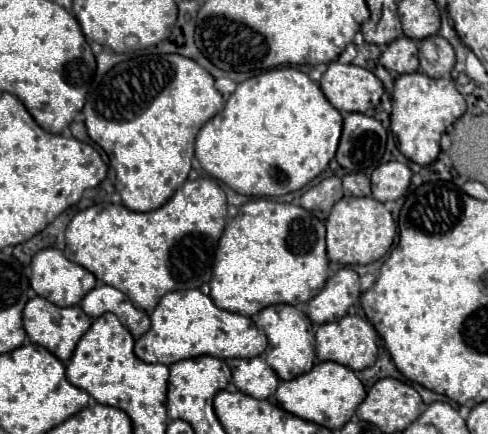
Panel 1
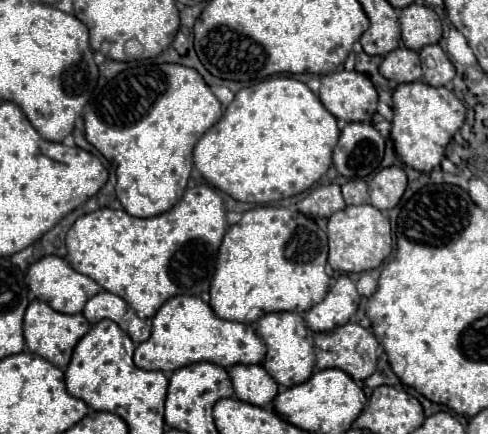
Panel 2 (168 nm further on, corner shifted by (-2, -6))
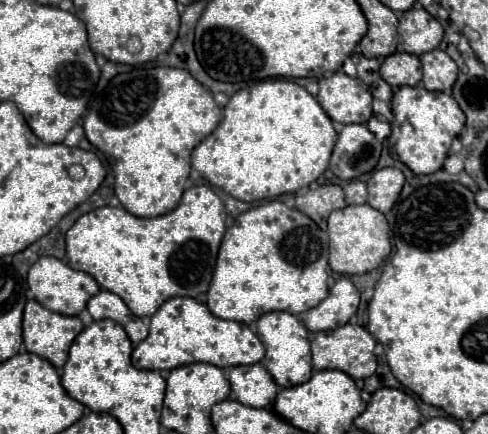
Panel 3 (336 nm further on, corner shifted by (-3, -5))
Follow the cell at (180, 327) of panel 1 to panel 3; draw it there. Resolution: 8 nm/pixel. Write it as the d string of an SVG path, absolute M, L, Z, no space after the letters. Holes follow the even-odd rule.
M172 297L152 315L148 337L132 351L132 365L136 369L170 371L190 363L210 363L216 367L252 365L262 357L264 345L250 327L214 317L204 303L192 297Z

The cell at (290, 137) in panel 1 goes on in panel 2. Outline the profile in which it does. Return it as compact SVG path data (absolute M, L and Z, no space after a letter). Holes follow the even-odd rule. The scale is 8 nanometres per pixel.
M273 76L259 84L241 88L235 94L221 120L195 144L193 162L207 182L231 198L251 204L267 204L309 190L329 170L337 138L339 128L335 116L325 110L321 100L303 82L289 76Z

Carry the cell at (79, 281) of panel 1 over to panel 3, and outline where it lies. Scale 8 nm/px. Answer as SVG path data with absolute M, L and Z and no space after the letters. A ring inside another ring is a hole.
M40 257L28 271L28 287L36 295L36 301L44 305L46 309L52 309L62 315L78 315L90 297L94 297L100 291L100 285L94 277L82 271L74 271L72 267L64 265L56 257Z

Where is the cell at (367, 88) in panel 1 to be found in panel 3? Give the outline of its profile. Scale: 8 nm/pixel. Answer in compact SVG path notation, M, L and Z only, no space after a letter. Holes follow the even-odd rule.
M336 71L330 77L318 81L318 103L340 123L368 123L372 117L372 93L360 79L348 77L344 71Z

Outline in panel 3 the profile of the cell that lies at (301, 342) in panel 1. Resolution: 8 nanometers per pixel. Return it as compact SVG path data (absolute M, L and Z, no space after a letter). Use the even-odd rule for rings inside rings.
M282 311L266 313L256 321L256 333L266 347L266 357L260 363L268 369L268 373L274 377L274 381L280 387L292 387L292 385L302 385L304 381L310 381L310 377L316 373L316 370L312 367L308 329L302 325L298 317Z

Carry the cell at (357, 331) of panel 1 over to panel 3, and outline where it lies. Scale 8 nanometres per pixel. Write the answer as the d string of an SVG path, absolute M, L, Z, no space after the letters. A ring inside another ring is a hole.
M344 325L334 331L318 333L312 341L312 367L316 371L322 369L340 369L348 373L354 381L368 379L376 371L376 355L374 355L376 341L374 337L360 325Z

